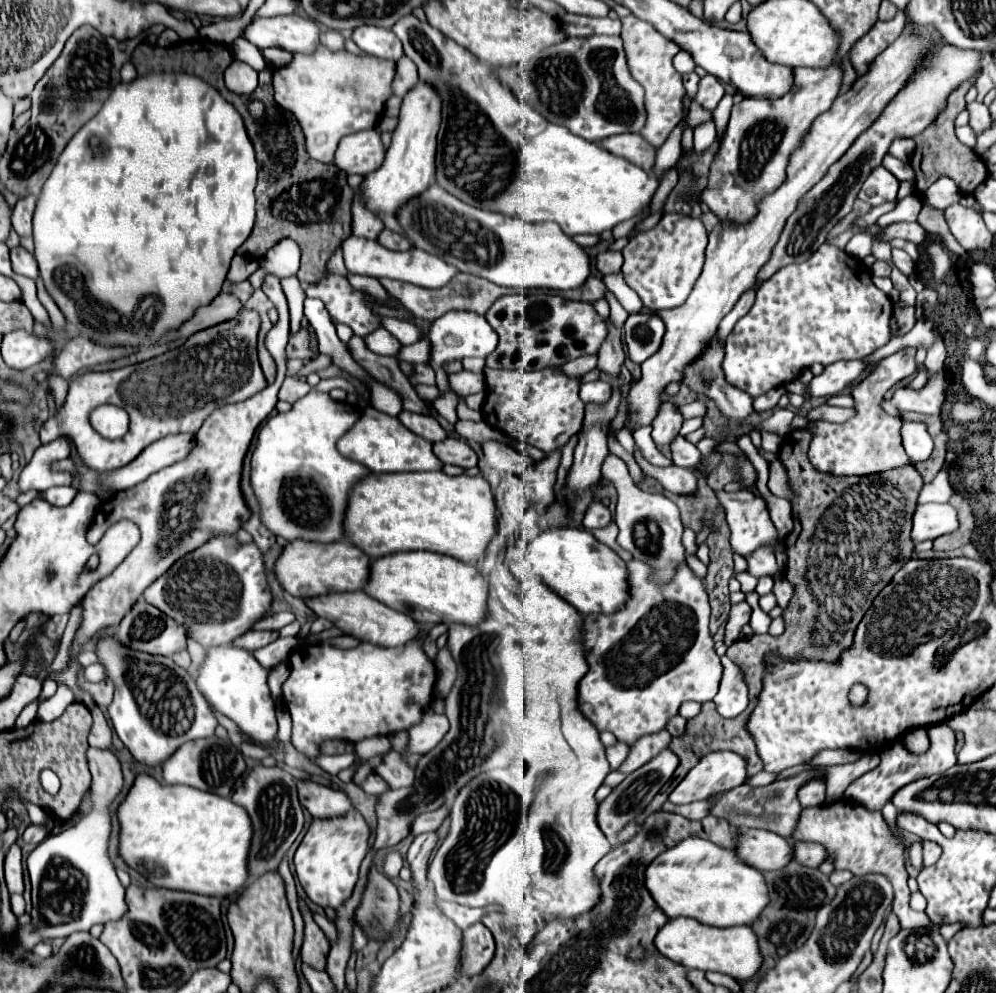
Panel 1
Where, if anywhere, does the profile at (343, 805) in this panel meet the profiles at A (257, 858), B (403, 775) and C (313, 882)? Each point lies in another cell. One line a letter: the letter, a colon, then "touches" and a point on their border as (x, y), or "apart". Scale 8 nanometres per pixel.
A: touches (298, 794)
B: apart
C: touches (335, 816)

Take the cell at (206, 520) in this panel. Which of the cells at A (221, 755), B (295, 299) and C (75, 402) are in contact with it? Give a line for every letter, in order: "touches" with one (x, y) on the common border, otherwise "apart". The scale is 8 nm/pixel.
A: apart
B: touches (287, 306)
C: touches (231, 403)

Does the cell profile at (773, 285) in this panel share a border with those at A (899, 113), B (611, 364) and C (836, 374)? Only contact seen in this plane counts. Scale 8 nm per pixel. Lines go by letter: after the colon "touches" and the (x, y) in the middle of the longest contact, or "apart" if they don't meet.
A: touches (793, 263)
B: apart
C: touches (845, 359)

